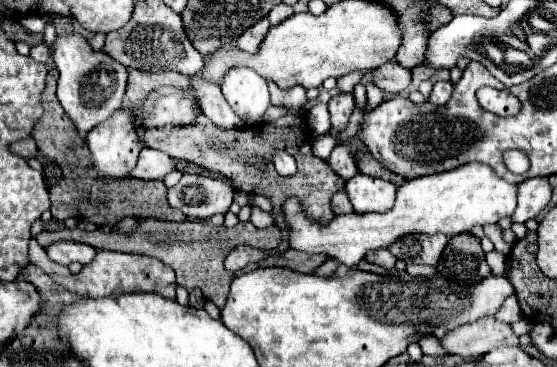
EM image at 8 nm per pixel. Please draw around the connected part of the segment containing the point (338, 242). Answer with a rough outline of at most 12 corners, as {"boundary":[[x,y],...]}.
{"boundary":[[485,164],[407,180],[385,214],[309,220],[285,202],[289,244],[357,266],[401,234],[497,224],[517,186]]}

